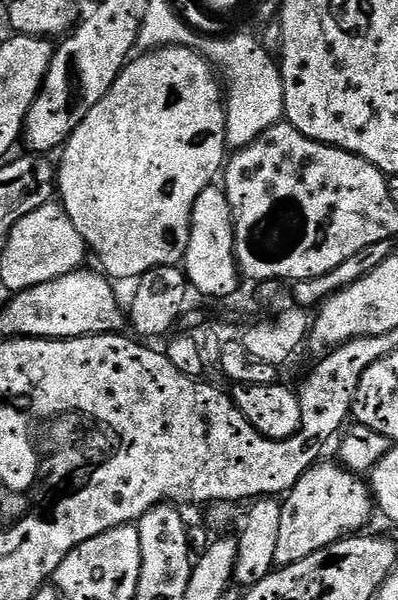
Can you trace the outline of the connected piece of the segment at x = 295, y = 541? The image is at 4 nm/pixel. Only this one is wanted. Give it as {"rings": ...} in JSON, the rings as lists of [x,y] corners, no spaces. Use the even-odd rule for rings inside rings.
{"rings":[[[319,461],[311,467],[297,481],[296,485],[287,493],[281,503],[280,527],[277,532],[276,551],[273,560],[277,567],[291,566],[298,560],[304,560],[312,552],[320,548],[331,546],[333,542],[339,542],[341,538],[357,535],[370,522],[370,513],[375,513],[373,497],[370,487],[359,475],[353,474],[351,470],[345,470],[337,461]]]}

